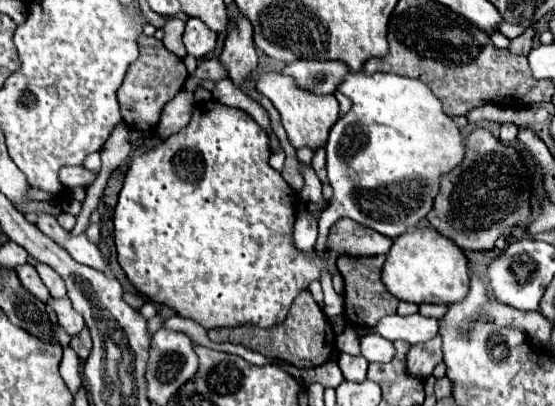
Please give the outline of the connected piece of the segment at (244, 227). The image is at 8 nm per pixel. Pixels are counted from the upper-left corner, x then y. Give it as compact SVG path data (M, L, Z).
M209 100L209 102L201 102L197 104L191 122L187 124L187 128L183 128L181 132L177 132L175 136L163 140L161 144L157 144L155 148L147 150L141 156L135 156L127 176L125 176L125 184L119 192L119 202L113 214L113 224L115 224L115 248L117 248L117 260L121 264L121 268L125 270L127 278L131 280L131 284L145 294L147 298L151 298L153 302L159 304L167 304L171 310L175 310L181 316L193 318L195 322L203 324L205 328L221 328L221 326L239 326L243 322L253 322L259 324L261 328L269 328L277 322L283 322L293 300L297 298L297 294L309 286L309 282L319 278L321 268L329 268L329 272L335 270L335 260L339 254L347 254L347 256L375 256L375 254L387 254L391 248L391 238L387 236L379 236L377 232L371 232L371 228L363 228L361 224L355 224L353 220L339 220L331 232L329 232L329 240L327 240L327 258L321 260L317 254L301 254L295 246L293 246L293 238L291 238L291 230L293 230L293 222L295 222L295 202L297 202L297 194L295 190L283 180L283 176L279 172L275 172L269 166L269 156L271 156L271 148L269 148L269 136L267 132L243 110L237 108L229 108L217 100Z

